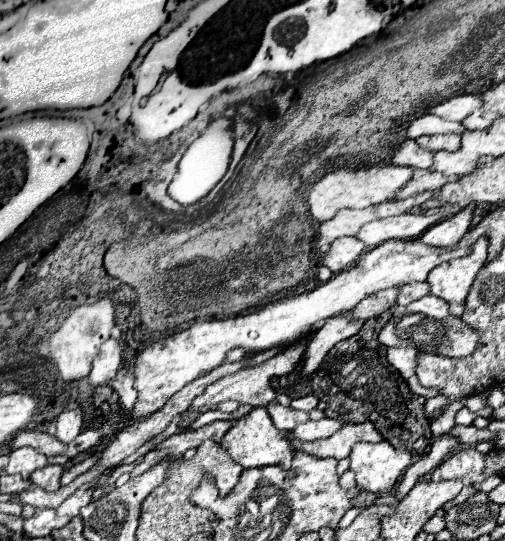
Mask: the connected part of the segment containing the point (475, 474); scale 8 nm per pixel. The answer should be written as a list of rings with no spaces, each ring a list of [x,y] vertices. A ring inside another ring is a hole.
[[[474,448],[458,450],[458,452],[454,452],[452,456],[446,456],[446,458],[442,460],[442,464],[434,468],[434,472],[432,472],[432,480],[434,480],[434,482],[458,478],[458,480],[464,484],[462,492],[460,492],[454,500],[450,500],[450,502],[444,506],[444,510],[452,508],[452,506],[456,506],[456,504],[462,504],[462,502],[466,502],[472,494],[476,494],[474,482],[484,482],[484,480],[486,480],[484,474],[482,474],[482,470],[484,470],[484,456],[482,456],[478,450],[474,450]]]

